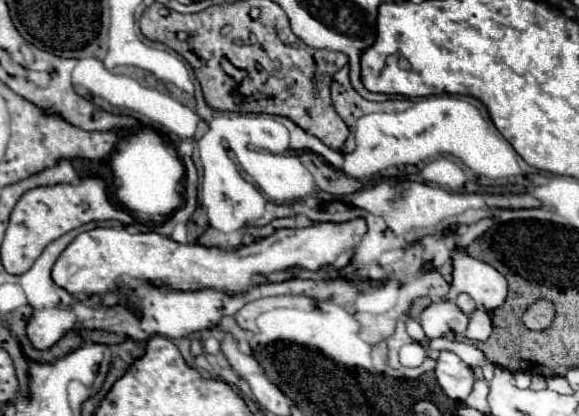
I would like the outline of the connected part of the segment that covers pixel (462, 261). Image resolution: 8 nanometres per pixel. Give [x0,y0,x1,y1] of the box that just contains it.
[446,247,508,311]

